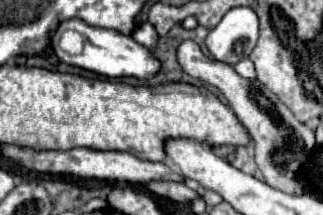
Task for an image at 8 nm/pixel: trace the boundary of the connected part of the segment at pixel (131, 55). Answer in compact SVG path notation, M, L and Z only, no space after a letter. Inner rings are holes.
M68 19L62 21L58 25L58 29L52 35L52 49L56 53L56 57L68 65L76 65L88 71L94 71L98 75L106 75L106 77L136 77L136 79L148 79L152 77L158 69L160 69L160 61L152 57L150 49L138 45L132 35L122 35L120 31L114 29L102 29L102 27L90 27L88 23L82 23L82 19ZM66 29L74 29L78 33L84 35L84 51L80 55L68 55L58 47L58 39L60 33Z

